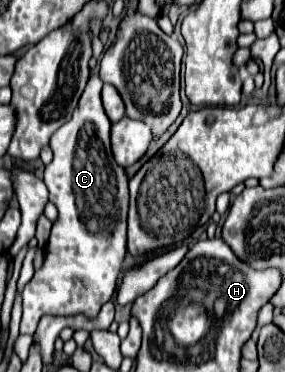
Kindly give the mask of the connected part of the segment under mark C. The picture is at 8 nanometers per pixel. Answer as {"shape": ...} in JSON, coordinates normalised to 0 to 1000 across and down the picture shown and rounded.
{"shape":[[[340,199],[312,210],[312,226],[277,269],[277,285],[249,328],[221,333],[179,371],[186,430],[158,446],[158,495],[172,505],[172,538],[200,554],[207,586],[179,613],[179,640],[165,651],[165,683],[151,715],[123,731],[81,780],[81,855],[74,898],[116,898],[130,860],[151,844],[179,849],[270,849],[340,855],[354,823],[389,806],[411,785],[418,753],[432,742],[432,699],[446,688],[446,559],[453,559],[453,505],[446,462],[425,452],[389,409],[389,328],[354,280],[354,231]]]}

